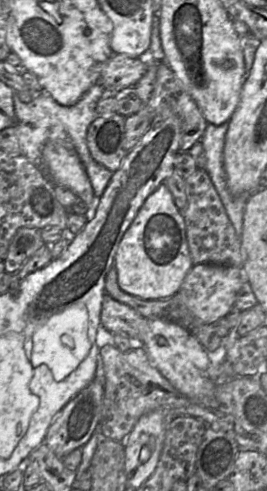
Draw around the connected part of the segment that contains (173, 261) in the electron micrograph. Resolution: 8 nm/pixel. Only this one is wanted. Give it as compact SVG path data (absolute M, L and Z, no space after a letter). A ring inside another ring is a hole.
M161 184L145 200L124 233L114 258L119 287L142 300L163 300L175 296L193 266L184 218L166 185Z

